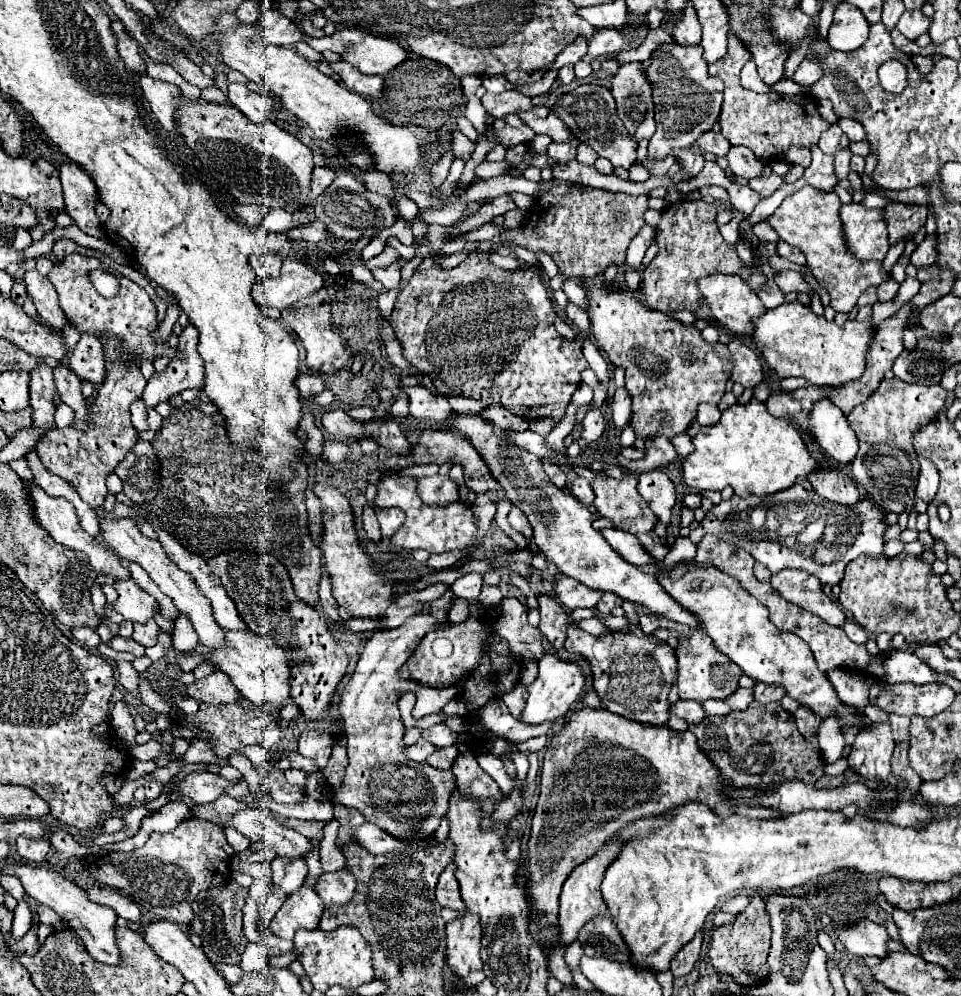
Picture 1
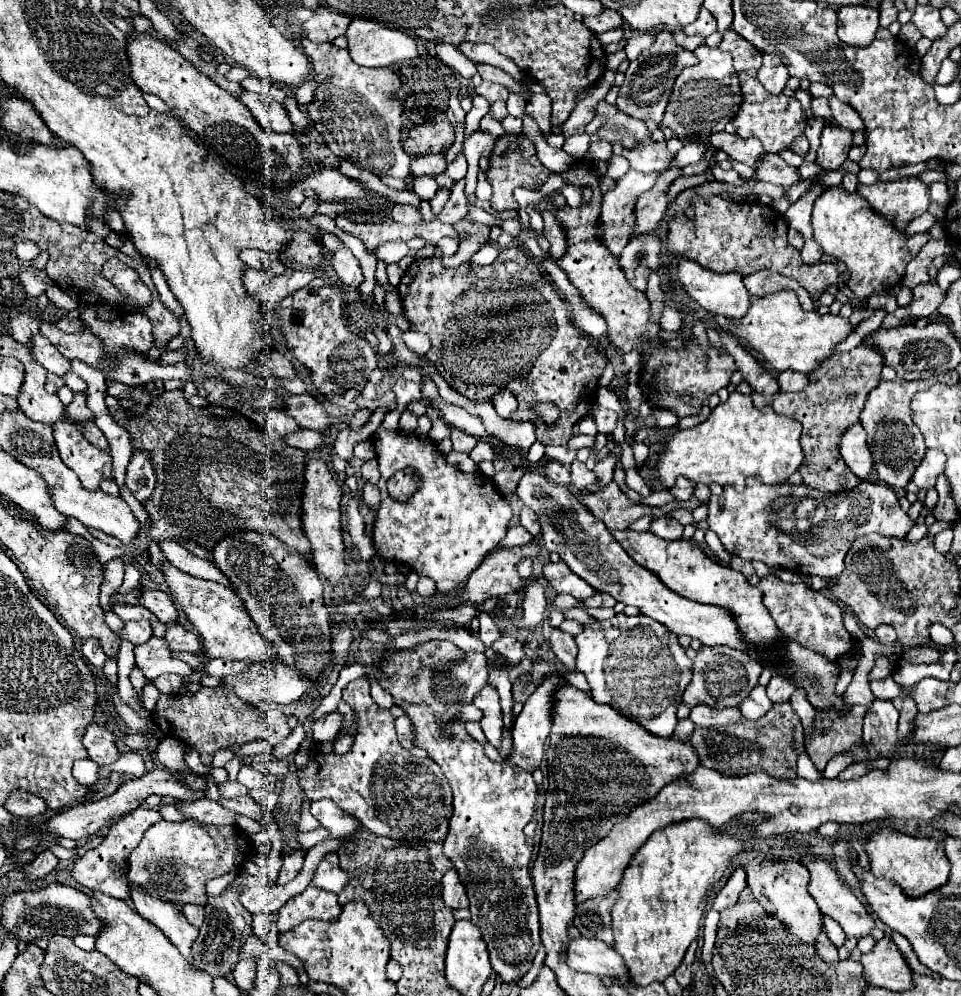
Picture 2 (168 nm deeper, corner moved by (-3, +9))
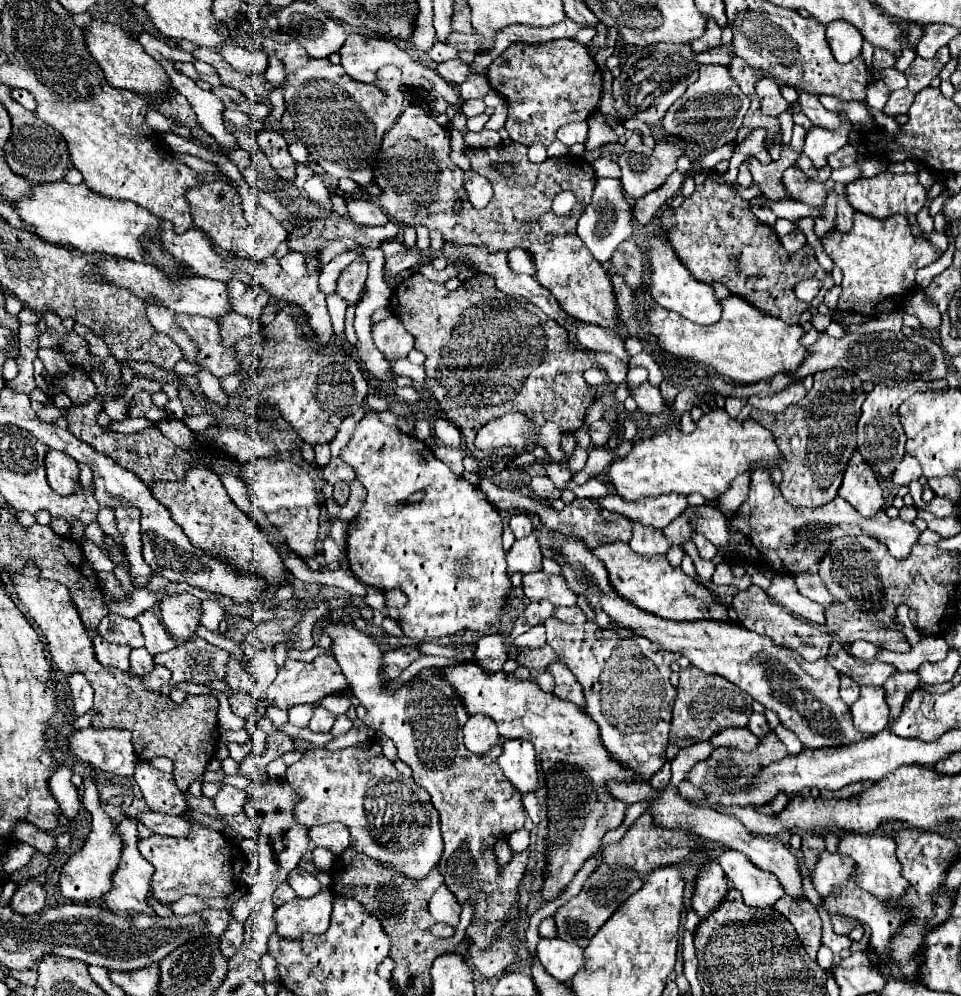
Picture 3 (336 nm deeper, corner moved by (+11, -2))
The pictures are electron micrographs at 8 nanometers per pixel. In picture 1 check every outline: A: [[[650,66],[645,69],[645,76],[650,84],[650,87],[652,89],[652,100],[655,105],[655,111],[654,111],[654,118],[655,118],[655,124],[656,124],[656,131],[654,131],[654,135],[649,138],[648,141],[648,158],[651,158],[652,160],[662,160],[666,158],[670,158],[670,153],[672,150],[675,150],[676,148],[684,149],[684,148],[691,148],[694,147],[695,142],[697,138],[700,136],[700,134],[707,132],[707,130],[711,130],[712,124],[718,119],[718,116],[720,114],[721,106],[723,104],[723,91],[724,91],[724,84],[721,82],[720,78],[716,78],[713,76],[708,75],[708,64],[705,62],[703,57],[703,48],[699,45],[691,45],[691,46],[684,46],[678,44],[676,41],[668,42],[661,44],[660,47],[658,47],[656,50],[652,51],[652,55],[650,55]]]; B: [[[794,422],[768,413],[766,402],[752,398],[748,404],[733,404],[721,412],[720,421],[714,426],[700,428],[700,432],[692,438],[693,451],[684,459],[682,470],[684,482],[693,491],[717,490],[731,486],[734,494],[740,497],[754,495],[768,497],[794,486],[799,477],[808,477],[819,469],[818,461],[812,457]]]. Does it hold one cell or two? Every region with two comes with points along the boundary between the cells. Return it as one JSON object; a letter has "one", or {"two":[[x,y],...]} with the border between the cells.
{"A":"one","B":"one"}

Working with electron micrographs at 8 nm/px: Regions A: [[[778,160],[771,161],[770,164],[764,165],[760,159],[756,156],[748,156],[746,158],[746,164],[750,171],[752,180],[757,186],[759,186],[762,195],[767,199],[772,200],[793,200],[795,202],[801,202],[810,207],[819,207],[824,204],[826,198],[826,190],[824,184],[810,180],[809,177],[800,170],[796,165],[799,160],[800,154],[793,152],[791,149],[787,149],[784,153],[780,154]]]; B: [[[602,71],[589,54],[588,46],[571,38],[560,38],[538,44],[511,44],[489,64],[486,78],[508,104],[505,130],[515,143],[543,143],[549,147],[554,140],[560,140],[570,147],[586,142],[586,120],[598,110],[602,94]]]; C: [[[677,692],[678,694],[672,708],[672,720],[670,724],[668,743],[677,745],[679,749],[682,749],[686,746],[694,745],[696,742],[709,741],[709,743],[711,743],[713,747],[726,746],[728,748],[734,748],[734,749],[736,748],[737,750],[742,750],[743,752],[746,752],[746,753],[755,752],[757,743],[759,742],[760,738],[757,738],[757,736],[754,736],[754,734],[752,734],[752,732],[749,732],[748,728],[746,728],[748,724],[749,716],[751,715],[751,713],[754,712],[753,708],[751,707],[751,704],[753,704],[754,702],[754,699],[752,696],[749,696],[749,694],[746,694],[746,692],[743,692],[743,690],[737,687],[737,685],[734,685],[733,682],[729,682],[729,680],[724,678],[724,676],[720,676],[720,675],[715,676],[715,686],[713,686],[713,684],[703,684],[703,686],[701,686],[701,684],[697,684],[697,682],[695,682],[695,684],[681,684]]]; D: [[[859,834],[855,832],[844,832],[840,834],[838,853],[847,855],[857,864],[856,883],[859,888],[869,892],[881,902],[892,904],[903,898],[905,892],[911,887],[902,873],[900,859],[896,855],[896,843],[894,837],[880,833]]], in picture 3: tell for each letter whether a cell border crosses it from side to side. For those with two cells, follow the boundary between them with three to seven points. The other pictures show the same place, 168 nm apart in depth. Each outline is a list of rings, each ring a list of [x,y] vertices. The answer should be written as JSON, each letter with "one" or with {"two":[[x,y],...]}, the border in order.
{"A":{"two":[[795,165],[792,164],[780,177],[781,187],[788,198]]},"B":{"two":[[585,121],[565,123],[555,133],[556,139]]},"C":{"two":[[745,727],[724,727],[714,732],[708,740]]},"D":"one"}

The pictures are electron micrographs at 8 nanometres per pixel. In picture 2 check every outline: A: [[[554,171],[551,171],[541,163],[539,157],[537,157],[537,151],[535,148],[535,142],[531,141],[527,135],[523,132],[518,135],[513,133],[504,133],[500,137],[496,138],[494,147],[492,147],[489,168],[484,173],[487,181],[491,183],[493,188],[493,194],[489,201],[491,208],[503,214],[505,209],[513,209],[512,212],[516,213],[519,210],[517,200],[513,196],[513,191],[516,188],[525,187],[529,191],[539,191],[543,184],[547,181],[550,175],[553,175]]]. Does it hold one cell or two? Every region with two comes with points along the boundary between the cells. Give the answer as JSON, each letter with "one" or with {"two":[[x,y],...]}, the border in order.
{"A":"one"}

